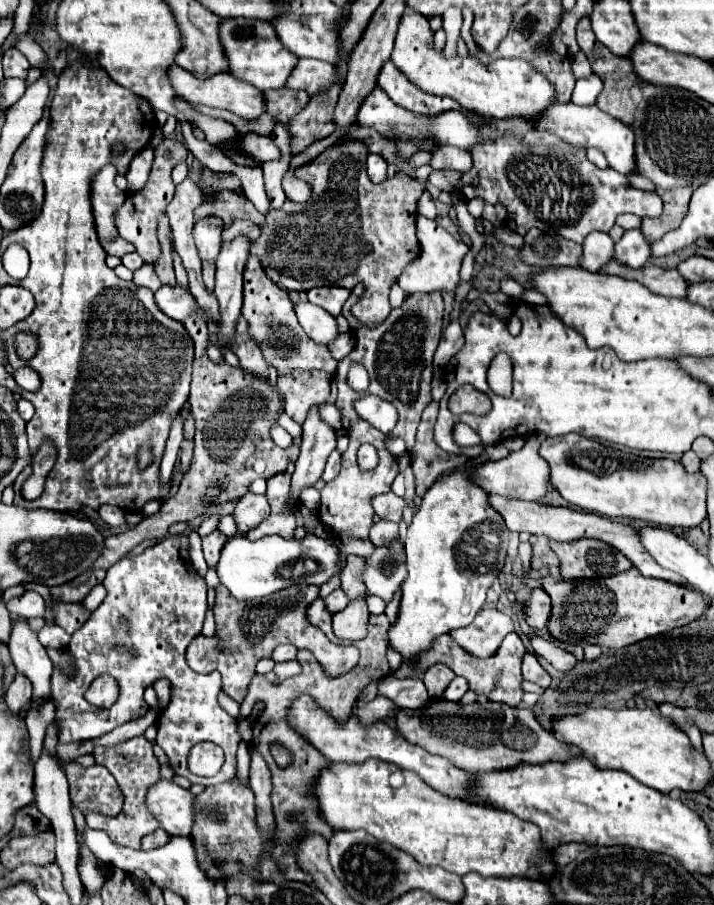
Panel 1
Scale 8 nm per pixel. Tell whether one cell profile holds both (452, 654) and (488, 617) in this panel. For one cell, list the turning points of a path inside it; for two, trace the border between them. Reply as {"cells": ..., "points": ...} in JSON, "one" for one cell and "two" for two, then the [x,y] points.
{"cells":"two","points":[[449,633],[451,638],[467,654],[475,658],[485,659],[494,656],[499,646],[503,643],[505,636],[514,632]]}

